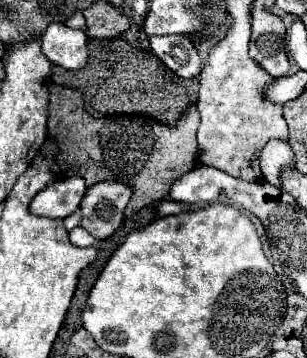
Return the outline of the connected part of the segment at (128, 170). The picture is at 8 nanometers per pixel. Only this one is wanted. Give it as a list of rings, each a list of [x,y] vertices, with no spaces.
[[[45,84],[49,88],[47,106],[47,138],[51,138],[59,152],[55,162],[63,176],[81,176],[87,186],[101,180],[117,180],[133,190],[125,208],[125,216],[133,216],[141,208],[163,200],[175,178],[187,174],[197,164],[197,132],[200,115],[195,104],[190,105],[177,126],[165,126],[153,118],[137,114],[121,114],[107,118],[93,118],[81,106],[81,96],[75,90]]]

